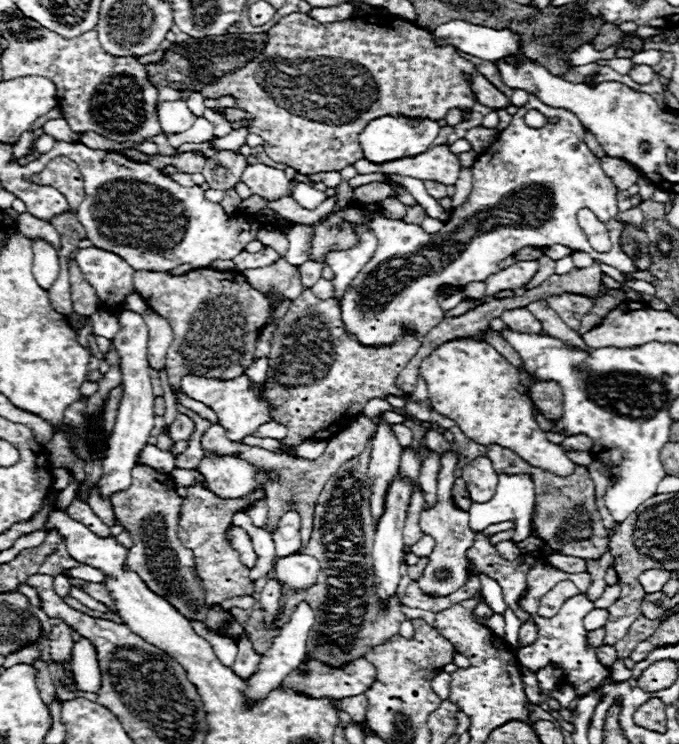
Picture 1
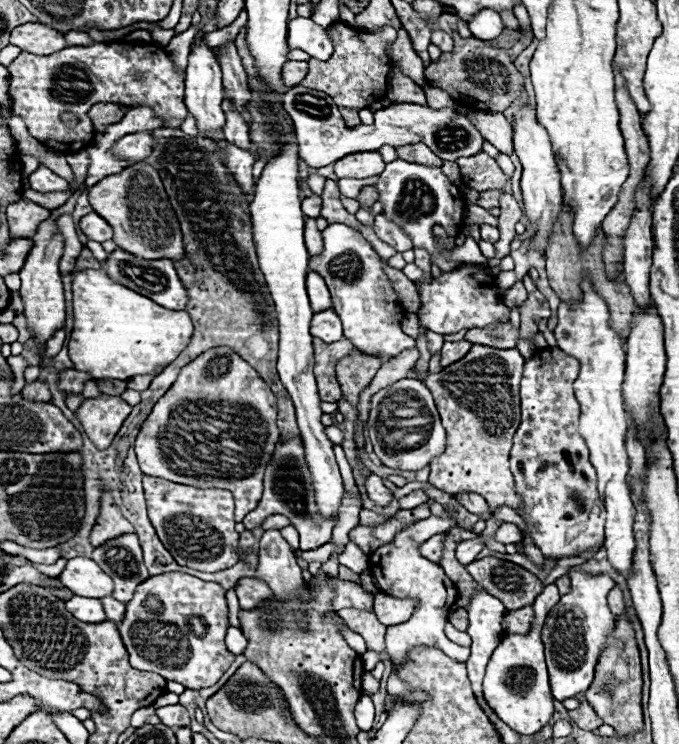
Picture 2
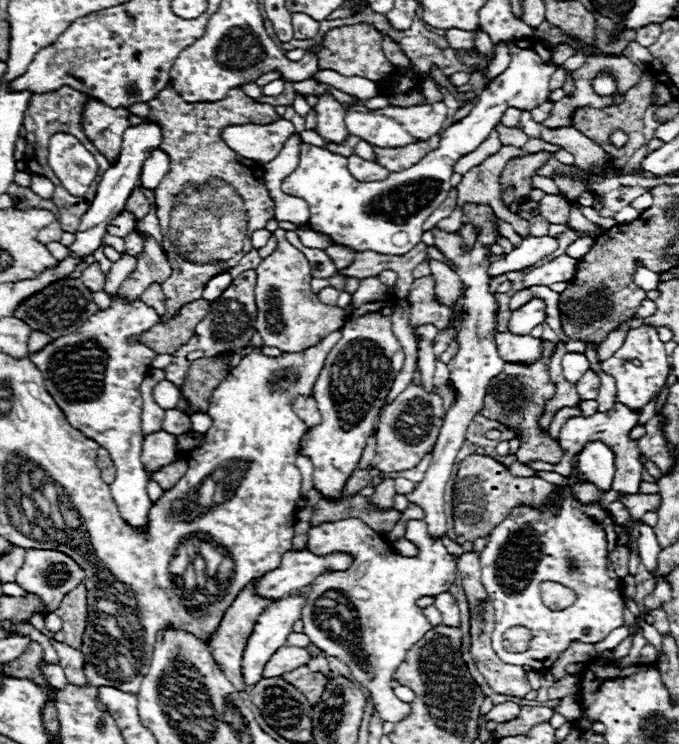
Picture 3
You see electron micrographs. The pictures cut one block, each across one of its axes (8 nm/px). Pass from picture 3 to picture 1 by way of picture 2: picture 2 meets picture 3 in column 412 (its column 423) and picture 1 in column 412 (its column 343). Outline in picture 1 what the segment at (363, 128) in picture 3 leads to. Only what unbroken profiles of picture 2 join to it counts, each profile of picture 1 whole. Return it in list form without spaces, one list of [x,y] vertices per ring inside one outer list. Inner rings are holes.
[[[380,116],[372,120],[364,132],[360,134],[360,148],[362,154],[368,162],[372,164],[384,164],[400,158],[414,158],[416,154],[426,152],[434,138],[438,136],[440,124],[436,120],[414,120],[414,118],[404,118],[404,116]]]

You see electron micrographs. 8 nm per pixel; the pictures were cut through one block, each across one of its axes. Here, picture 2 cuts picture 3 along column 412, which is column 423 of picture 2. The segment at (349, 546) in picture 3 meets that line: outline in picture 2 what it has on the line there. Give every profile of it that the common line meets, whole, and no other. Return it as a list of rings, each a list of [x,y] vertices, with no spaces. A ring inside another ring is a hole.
[[[450,504],[444,507],[446,512],[444,518],[431,515],[427,519],[420,520],[410,527],[400,530],[392,542],[382,544],[378,550],[374,550],[370,554],[370,560],[378,560],[378,566],[382,572],[382,576],[378,578],[382,592],[386,592],[388,596],[394,596],[394,598],[420,600],[420,606],[416,608],[416,612],[412,614],[410,620],[396,624],[396,626],[388,626],[386,654],[390,656],[392,662],[400,662],[406,656],[406,650],[410,650],[410,646],[438,646],[446,656],[450,656],[458,662],[466,662],[470,656],[470,648],[458,646],[444,636],[444,624],[446,624],[448,612],[458,596],[456,586],[446,578],[444,570],[438,564],[432,564],[418,552],[418,546],[428,538],[434,534],[446,533],[457,525],[457,520],[452,514],[452,506]]]

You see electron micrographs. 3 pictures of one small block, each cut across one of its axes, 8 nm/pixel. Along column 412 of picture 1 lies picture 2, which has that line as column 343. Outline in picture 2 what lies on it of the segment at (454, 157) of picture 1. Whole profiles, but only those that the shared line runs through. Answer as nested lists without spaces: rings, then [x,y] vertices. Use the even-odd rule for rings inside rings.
[[[378,152],[374,154],[348,154],[334,164],[338,178],[370,178],[378,176],[384,170],[384,162]]]

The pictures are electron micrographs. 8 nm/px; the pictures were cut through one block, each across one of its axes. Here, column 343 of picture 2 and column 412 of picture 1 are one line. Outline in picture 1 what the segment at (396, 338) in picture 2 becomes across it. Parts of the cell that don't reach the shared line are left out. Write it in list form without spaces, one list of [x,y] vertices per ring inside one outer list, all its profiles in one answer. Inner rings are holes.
[[[536,96],[528,98],[528,104],[518,108],[512,116],[508,128],[504,128],[496,142],[480,154],[480,158],[472,166],[472,194],[468,202],[460,208],[454,208],[450,220],[438,234],[426,234],[418,224],[406,224],[402,220],[392,220],[376,214],[368,220],[358,206],[346,206],[336,214],[328,214],[324,222],[312,222],[314,235],[311,237],[311,260],[325,262],[325,254],[331,250],[347,250],[358,244],[355,225],[364,223],[378,236],[376,254],[366,262],[366,266],[358,272],[358,290],[346,290],[346,300],[350,304],[342,306],[342,322],[362,344],[390,344],[400,334],[398,324],[410,322],[416,326],[416,338],[422,338],[430,328],[444,320],[444,312],[438,308],[434,294],[442,286],[466,286],[468,282],[482,282],[490,274],[498,272],[498,262],[514,256],[524,246],[552,246],[562,244],[574,252],[588,252],[594,260],[602,260],[620,272],[636,270],[632,260],[620,250],[620,234],[622,222],[614,220],[618,214],[616,206],[616,188],[612,180],[602,172],[600,160],[590,152],[584,144],[584,126],[578,118],[568,110],[556,110],[546,106]],[[530,108],[540,110],[548,118],[556,118],[556,124],[546,124],[544,128],[530,128],[524,122],[524,116]],[[580,208],[590,208],[600,222],[606,224],[612,248],[610,252],[596,252],[584,232],[578,226],[576,214]]]

